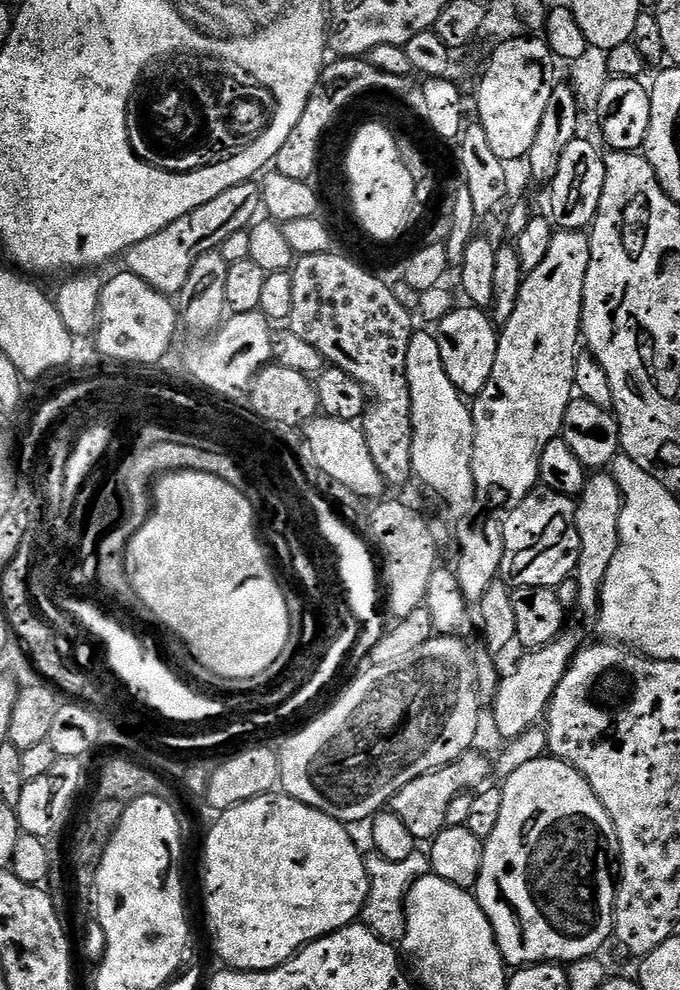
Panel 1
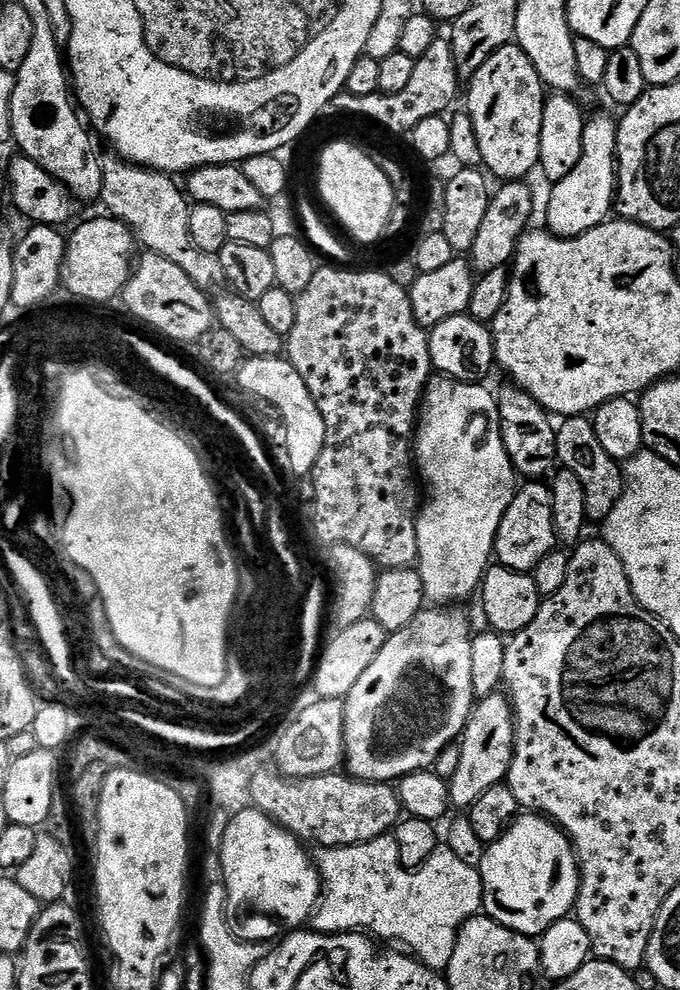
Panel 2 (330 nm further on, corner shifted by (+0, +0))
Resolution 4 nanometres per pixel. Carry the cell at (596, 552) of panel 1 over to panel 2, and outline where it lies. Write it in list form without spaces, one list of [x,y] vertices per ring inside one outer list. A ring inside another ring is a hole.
[[[493,694],[475,701],[464,735],[458,741],[462,762],[458,762],[458,771],[448,785],[453,809],[471,808],[474,802],[478,802],[478,798],[482,798],[482,794],[486,794],[486,790],[507,777],[512,761],[515,725],[516,717],[512,715],[512,705],[508,703],[507,695]]]

